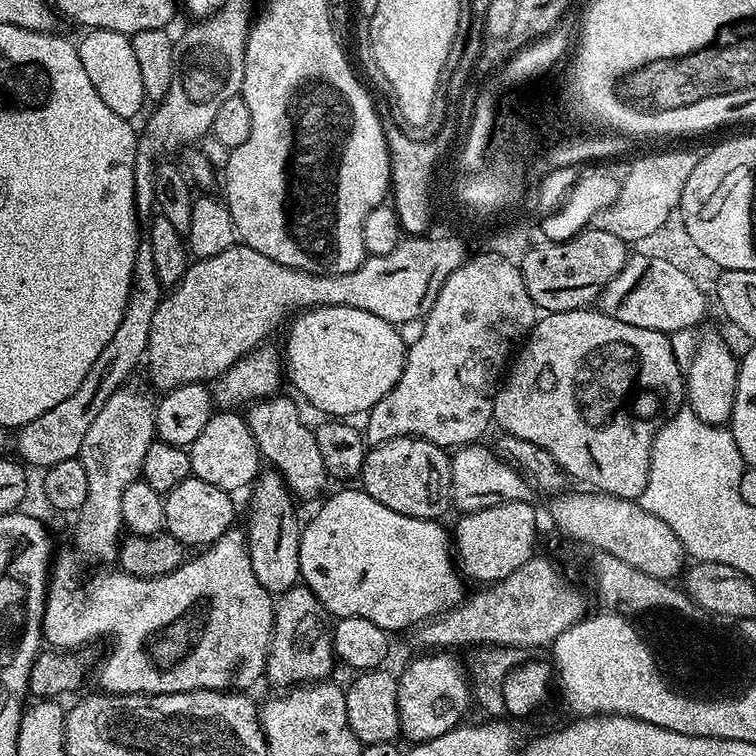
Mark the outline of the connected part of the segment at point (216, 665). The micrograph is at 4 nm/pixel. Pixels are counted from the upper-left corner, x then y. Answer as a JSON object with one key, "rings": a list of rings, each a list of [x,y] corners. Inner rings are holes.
{"rings":[[[239,526],[229,528],[222,538],[218,538],[213,544],[203,549],[201,556],[185,559],[170,574],[162,574],[158,578],[134,578],[130,574],[119,570],[96,570],[92,577],[85,582],[80,577],[80,564],[82,560],[75,551],[69,550],[55,557],[50,568],[48,590],[44,598],[44,622],[42,625],[42,640],[45,645],[56,650],[80,650],[84,644],[92,644],[95,640],[108,639],[112,645],[108,648],[108,654],[100,664],[100,684],[105,693],[114,696],[149,696],[150,694],[170,694],[171,692],[193,692],[194,690],[214,690],[215,692],[227,692],[229,690],[248,690],[248,687],[256,679],[265,675],[268,666],[268,647],[272,644],[272,623],[276,617],[274,596],[265,589],[257,578],[250,562],[248,542],[245,537],[245,529]]]}

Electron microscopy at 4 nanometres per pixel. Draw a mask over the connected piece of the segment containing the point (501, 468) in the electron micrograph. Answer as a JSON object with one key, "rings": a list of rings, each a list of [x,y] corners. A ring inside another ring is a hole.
{"rings":[[[479,443],[457,447],[452,456],[452,498],[461,513],[486,510],[515,500],[531,501],[534,488],[523,472],[512,467],[503,456],[491,447],[480,448]]]}

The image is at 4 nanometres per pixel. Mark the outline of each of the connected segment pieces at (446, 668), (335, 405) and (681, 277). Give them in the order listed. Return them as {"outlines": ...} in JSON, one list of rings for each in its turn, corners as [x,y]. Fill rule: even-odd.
{"outlines":[[[[447,651],[435,654],[420,654],[401,672],[398,672],[398,714],[400,715],[400,736],[412,744],[446,734],[461,723],[460,716],[468,712],[468,703],[473,703],[469,673]]],[[[350,306],[313,308],[297,315],[287,328],[287,379],[289,376],[293,386],[318,411],[325,412],[325,417],[356,418],[352,416],[359,412],[369,413],[403,372],[406,346],[399,327],[374,314],[366,314],[366,310],[354,310]]],[[[629,255],[628,261],[618,270],[611,282],[604,287],[598,301],[599,311],[607,316],[618,318],[618,322],[630,322],[630,326],[646,326],[646,330],[658,330],[665,334],[681,332],[687,328],[695,329],[696,324],[704,320],[704,315],[708,312],[708,300],[705,289],[695,284],[690,275],[684,274],[677,266],[666,262],[665,259],[646,258]]]]}

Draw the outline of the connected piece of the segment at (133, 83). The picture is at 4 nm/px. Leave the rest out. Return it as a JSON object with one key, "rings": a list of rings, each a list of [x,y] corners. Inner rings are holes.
{"rings":[[[98,28],[89,31],[87,35],[84,41],[79,41],[78,51],[82,66],[86,66],[86,74],[90,74],[92,90],[99,103],[112,111],[116,118],[138,115],[140,107],[146,104],[146,97],[142,86],[142,73],[138,71],[131,39],[125,33],[109,28]]]}

